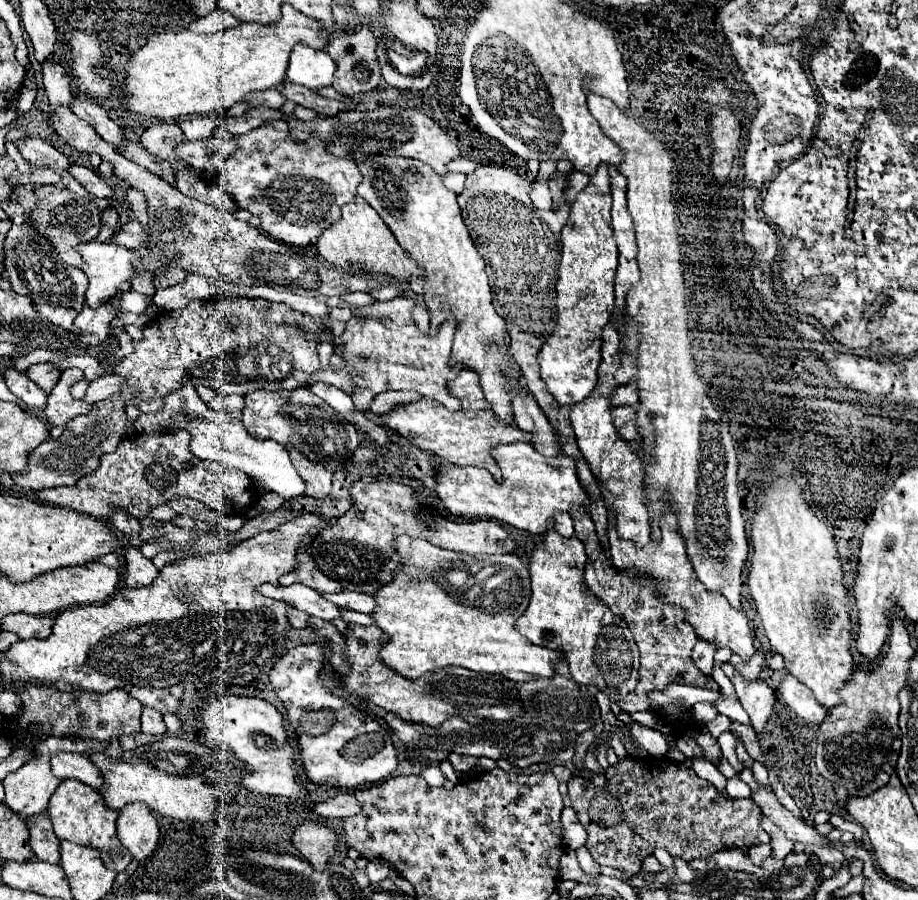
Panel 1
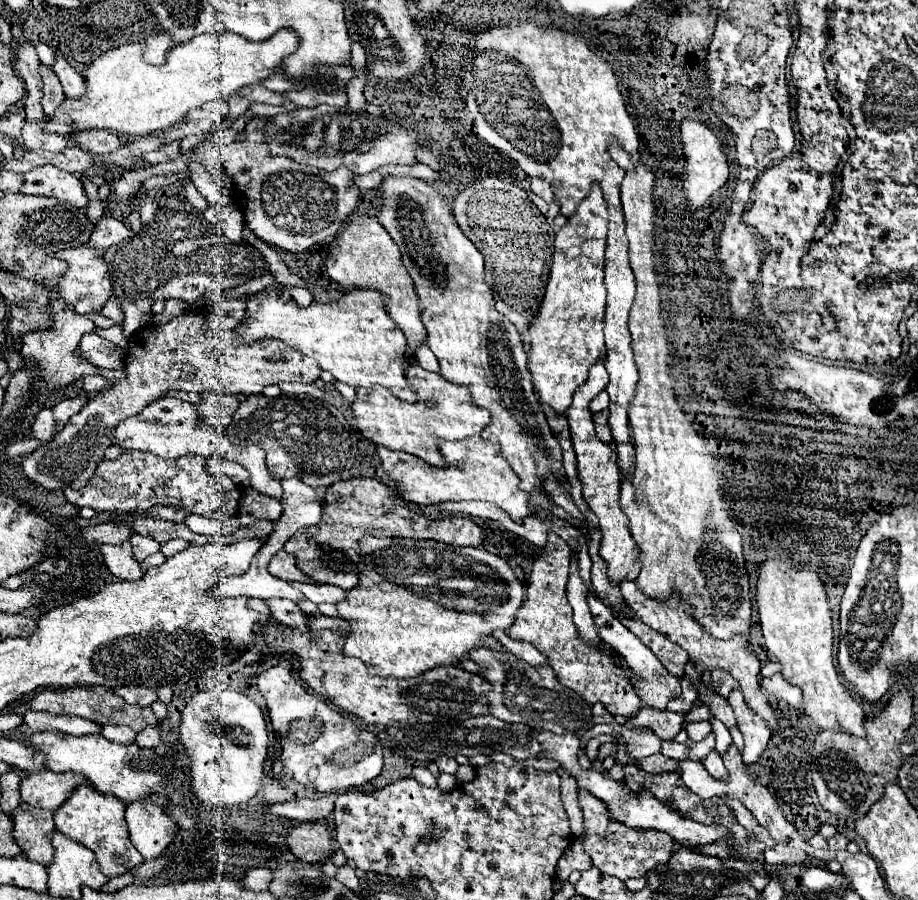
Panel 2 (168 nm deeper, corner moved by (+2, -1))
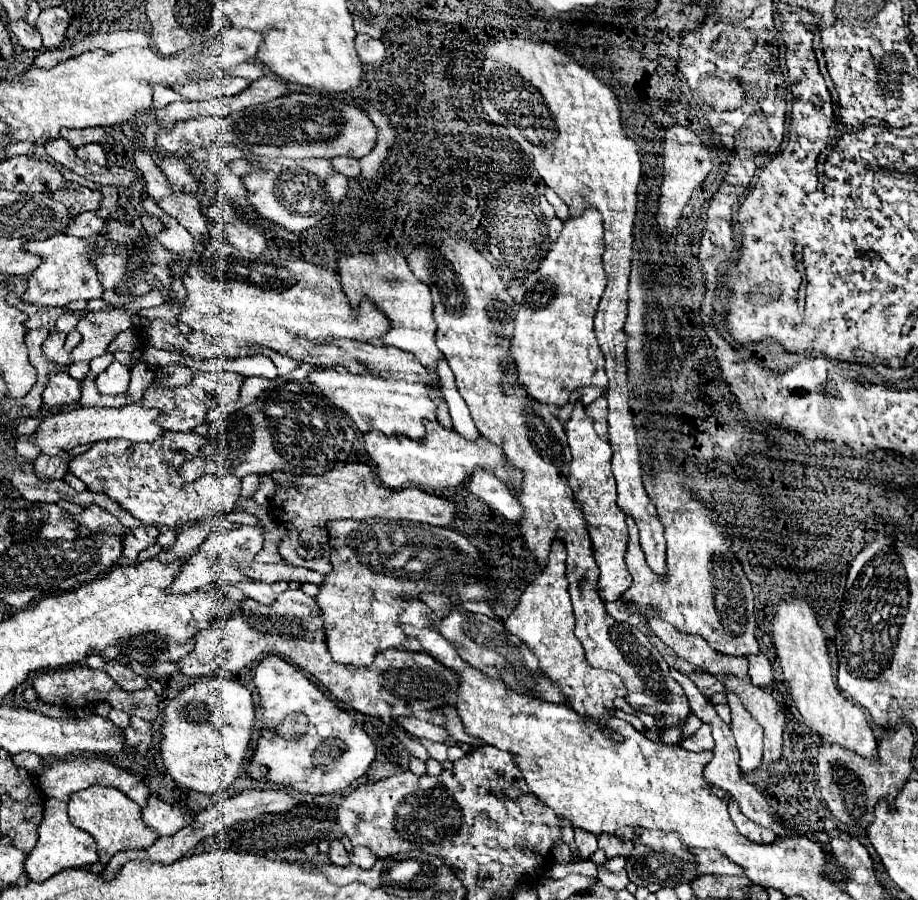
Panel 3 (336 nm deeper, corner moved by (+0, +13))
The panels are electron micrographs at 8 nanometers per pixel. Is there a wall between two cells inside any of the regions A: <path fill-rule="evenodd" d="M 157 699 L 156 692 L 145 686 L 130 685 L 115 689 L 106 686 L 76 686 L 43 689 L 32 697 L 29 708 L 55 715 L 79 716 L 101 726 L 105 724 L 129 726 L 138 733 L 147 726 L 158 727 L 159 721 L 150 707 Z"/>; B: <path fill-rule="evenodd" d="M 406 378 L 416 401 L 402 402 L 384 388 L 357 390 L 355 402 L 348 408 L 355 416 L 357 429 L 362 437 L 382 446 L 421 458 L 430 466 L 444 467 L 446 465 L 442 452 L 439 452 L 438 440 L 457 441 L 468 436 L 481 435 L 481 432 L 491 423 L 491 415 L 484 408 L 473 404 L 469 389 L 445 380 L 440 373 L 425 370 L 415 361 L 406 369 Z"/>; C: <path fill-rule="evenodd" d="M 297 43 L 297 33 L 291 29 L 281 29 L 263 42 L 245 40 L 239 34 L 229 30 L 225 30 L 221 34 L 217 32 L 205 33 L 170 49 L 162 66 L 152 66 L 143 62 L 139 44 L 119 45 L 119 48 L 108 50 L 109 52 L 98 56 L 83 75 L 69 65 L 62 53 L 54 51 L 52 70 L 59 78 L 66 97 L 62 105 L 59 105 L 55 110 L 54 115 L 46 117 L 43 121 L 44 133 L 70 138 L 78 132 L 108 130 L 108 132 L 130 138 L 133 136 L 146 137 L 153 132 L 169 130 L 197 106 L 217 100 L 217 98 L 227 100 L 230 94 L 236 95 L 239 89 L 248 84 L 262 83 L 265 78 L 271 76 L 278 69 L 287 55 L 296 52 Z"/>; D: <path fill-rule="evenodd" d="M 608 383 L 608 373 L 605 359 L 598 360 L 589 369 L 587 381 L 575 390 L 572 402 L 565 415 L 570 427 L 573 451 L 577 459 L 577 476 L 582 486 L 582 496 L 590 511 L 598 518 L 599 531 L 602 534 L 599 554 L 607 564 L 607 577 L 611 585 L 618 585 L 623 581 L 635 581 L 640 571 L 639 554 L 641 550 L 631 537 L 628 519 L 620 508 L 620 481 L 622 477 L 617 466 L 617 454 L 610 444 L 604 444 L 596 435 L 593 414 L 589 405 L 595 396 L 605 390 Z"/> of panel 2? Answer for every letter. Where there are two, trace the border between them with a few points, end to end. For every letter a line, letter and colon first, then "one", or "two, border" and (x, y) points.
A: two, border (112, 689), (114, 693), (129, 703), (149, 707)
B: one
C: two, border (83, 75), (82, 79), (85, 90), (82, 94), (77, 98), (66, 97)
D: one

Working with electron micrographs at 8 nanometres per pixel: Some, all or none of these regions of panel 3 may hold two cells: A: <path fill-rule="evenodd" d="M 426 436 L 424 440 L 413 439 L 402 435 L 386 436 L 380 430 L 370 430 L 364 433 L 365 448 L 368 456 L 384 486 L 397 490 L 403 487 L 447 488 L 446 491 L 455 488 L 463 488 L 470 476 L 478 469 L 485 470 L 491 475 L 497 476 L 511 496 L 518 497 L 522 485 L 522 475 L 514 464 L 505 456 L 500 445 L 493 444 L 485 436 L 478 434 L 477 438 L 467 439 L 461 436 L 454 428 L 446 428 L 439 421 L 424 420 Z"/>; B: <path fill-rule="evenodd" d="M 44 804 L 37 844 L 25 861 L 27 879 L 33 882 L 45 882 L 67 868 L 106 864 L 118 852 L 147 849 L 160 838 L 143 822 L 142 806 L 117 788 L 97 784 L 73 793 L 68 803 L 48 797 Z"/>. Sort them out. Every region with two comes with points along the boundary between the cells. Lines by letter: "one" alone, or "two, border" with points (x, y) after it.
A: one
B: two, border (67, 803), (68, 819), (77, 827), (84, 829), (93, 838), (99, 862)

